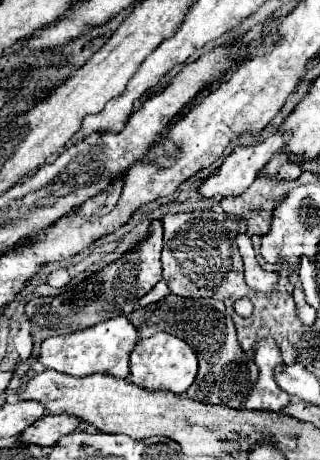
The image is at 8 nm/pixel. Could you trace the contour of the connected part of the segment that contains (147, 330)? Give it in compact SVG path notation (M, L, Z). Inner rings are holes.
M169 294L167 298L139 308L127 314L131 324L137 328L139 338L145 340L159 332L171 332L185 340L195 356L199 358L199 372L193 386L185 392L191 400L205 404L223 404L229 408L239 408L257 380L257 364L247 352L239 346L237 330L233 326L231 316L225 310L225 304L213 298L183 298L177 294Z

